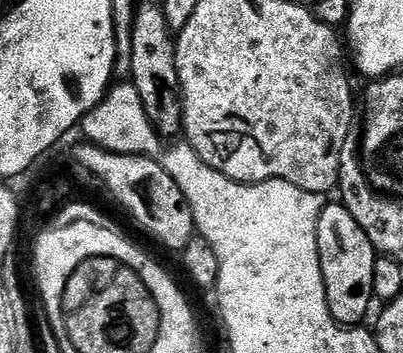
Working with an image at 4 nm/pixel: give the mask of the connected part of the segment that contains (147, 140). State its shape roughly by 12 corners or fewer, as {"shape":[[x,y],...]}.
{"shape":[[122,80],[83,116],[89,145],[157,159],[134,83]]}

